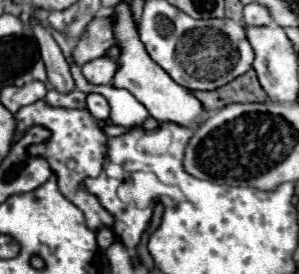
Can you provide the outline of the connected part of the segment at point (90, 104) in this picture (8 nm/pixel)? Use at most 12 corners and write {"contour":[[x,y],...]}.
{"contour":[[87,95],[87,109],[97,121],[107,121],[111,109],[103,95]]}

